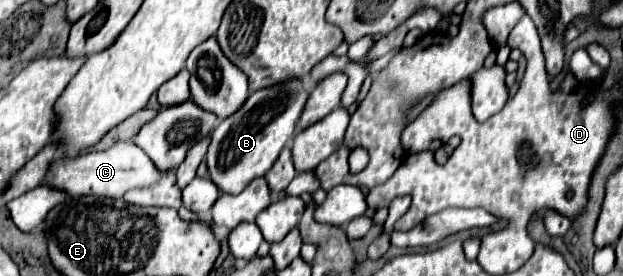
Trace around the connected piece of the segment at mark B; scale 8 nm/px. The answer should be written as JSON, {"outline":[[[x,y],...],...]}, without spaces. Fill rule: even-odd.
{"outline":[[[290,80],[250,94],[248,102],[212,130],[206,166],[210,180],[226,194],[240,194],[254,178],[264,176],[276,162],[280,150],[292,138],[296,122],[308,100],[308,88],[302,80]]]}

